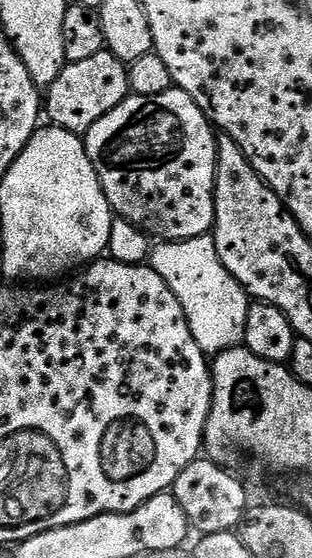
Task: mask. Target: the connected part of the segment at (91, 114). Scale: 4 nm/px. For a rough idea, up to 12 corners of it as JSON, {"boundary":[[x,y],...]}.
{"boundary":[[103,49],[66,64],[43,106],[84,135],[130,93],[126,63]]}

